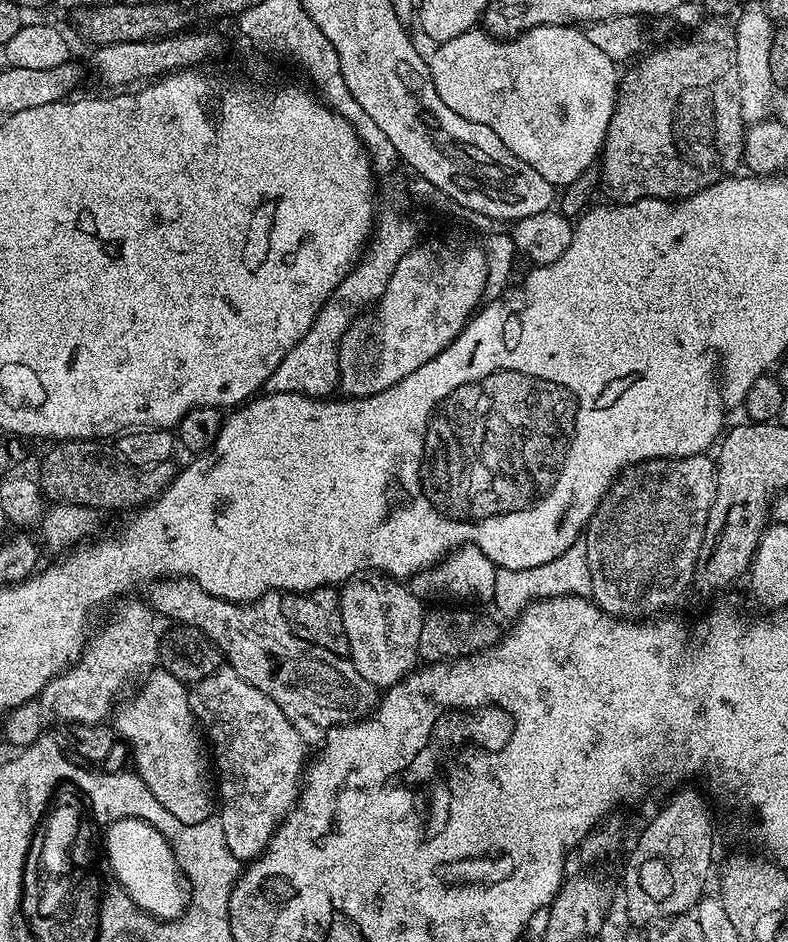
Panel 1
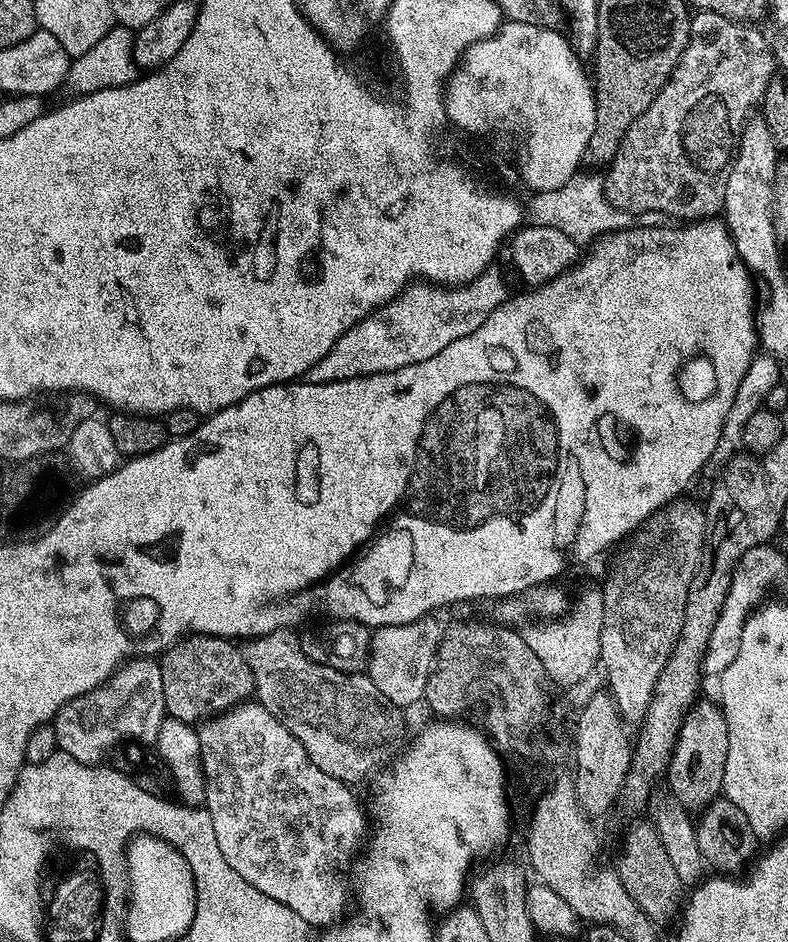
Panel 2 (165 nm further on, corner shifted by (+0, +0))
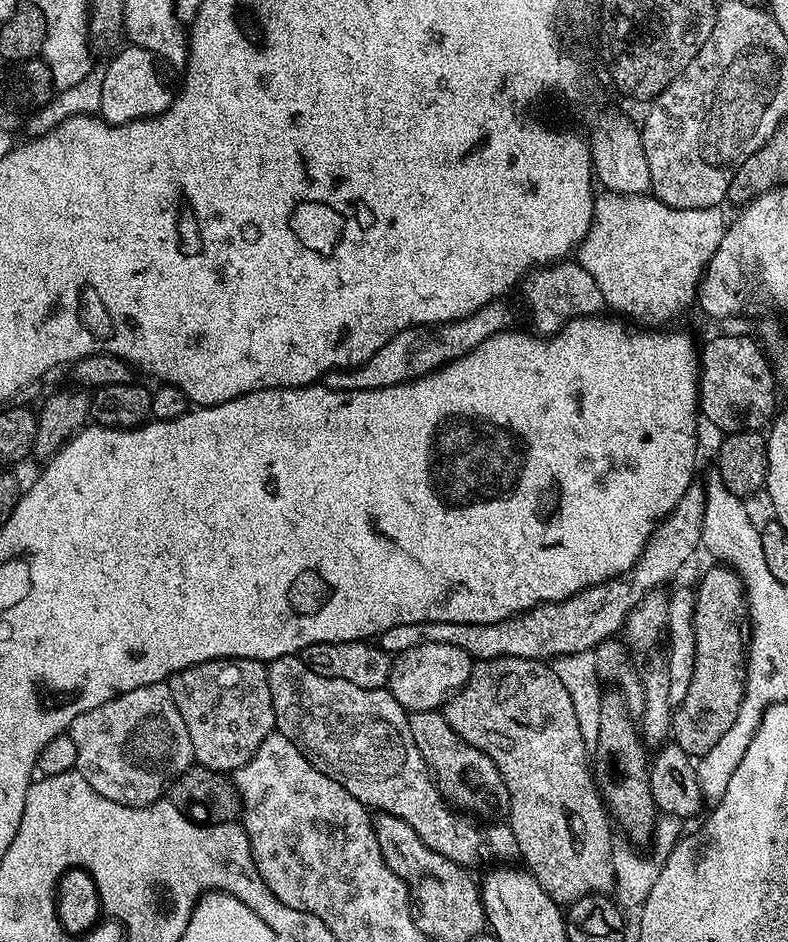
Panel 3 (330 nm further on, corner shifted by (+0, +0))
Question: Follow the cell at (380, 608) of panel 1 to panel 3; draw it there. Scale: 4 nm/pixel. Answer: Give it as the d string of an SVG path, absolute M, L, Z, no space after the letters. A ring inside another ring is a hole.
M438 643L414 646L393 659L386 687L392 697L409 713L434 712L447 704L452 695L468 681L473 663L466 650L458 650L458 646Z

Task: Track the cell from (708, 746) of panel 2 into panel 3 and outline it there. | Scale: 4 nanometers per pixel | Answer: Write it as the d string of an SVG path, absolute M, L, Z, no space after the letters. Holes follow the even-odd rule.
M712 566L708 573L700 580L700 585L695 585L695 612L693 614L693 630L696 635L696 649L694 650L694 666L693 680L689 684L689 689L686 690L686 696L680 704L675 705L672 714L672 730L670 733L671 739L679 746L686 755L693 758L699 758L705 752L710 750L710 746L714 746L714 742L718 742L718 738L722 738L722 734L726 734L726 730L730 730L730 726L734 726L734 718L738 718L738 710L742 706L742 698L744 697L744 674L746 671L746 637L750 632L748 623L748 599L744 593L744 584L740 581L740 575L733 570L731 566Z

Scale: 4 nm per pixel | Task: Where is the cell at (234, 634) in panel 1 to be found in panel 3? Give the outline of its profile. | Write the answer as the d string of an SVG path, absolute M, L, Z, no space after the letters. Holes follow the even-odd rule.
M299 655L271 661L268 664L268 681L270 698L274 698L275 731L290 738L290 742L300 748L319 772L350 790L350 794L354 794L365 808L402 818L402 822L407 822L414 829L414 834L430 846L430 850L438 850L442 858L450 858L450 862L469 870L475 869L475 864L482 863L487 856L497 856L500 862L512 862L519 857L514 830L507 822L500 822L493 828L475 828L470 821L459 816L461 813L449 803L428 771L428 764L414 742L414 734L410 734L409 713L392 697L387 687L366 690L351 682L342 682L342 678L322 678L322 674L314 674L314 670L310 670Z

